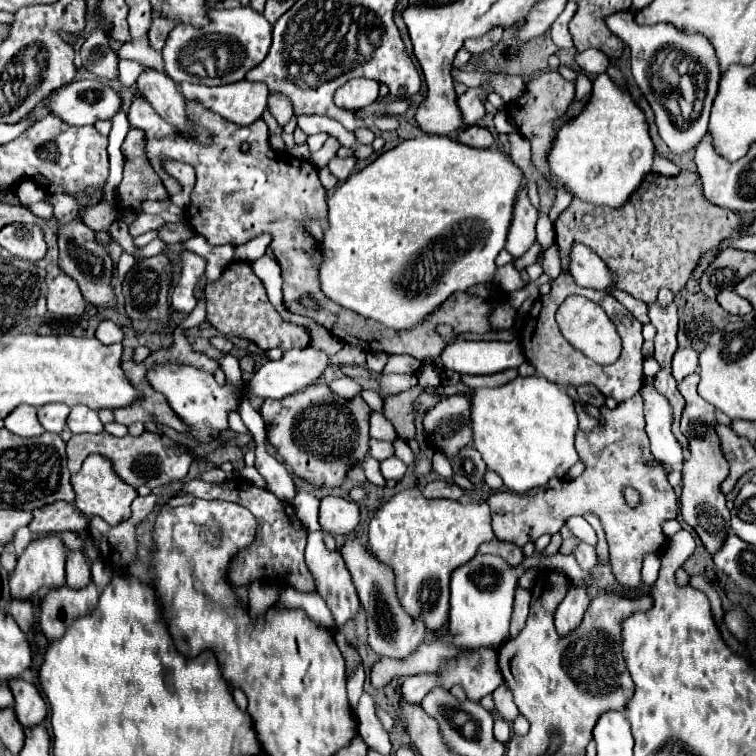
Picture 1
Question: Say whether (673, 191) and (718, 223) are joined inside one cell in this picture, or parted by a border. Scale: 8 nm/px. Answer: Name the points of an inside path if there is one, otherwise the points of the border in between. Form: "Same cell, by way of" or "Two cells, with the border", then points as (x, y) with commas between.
Same cell, by way of (692, 214)

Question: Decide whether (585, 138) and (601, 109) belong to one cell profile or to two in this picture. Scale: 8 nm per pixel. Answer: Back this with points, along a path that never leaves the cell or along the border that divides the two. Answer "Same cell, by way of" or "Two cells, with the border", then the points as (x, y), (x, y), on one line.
Same cell, by way of (598, 123)

